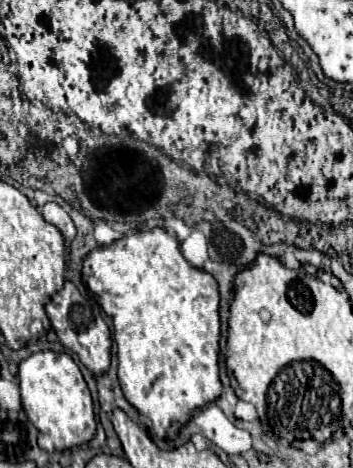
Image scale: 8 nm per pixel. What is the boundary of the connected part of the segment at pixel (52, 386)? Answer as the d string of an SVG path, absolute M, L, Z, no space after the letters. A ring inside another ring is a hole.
M43 350L19 364L21 402L27 418L39 430L39 446L47 452L69 450L95 438L97 422L91 392L83 374L69 354Z

